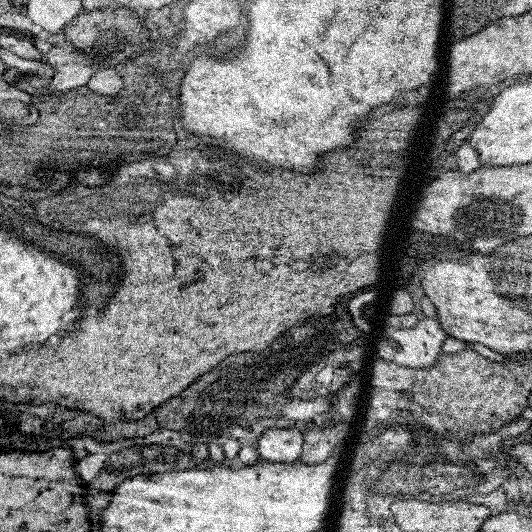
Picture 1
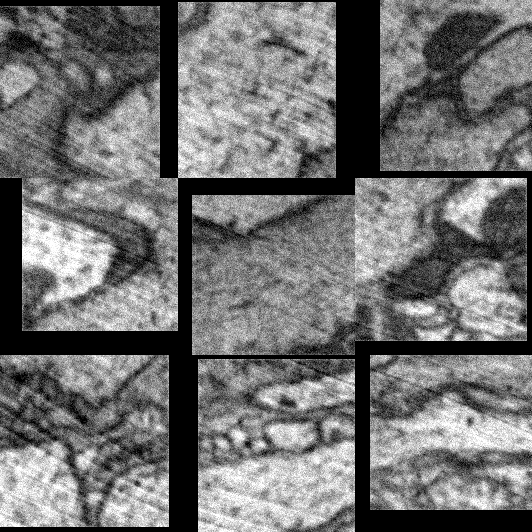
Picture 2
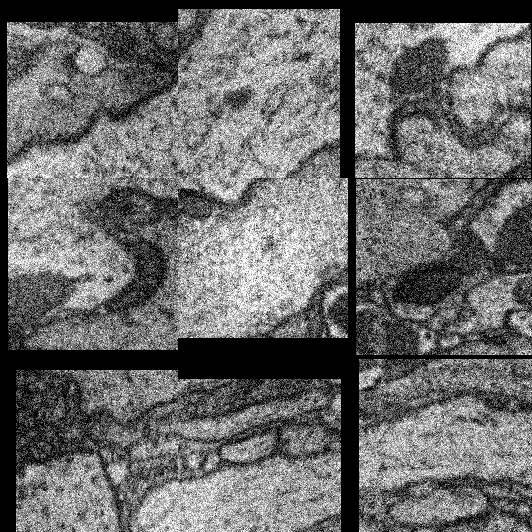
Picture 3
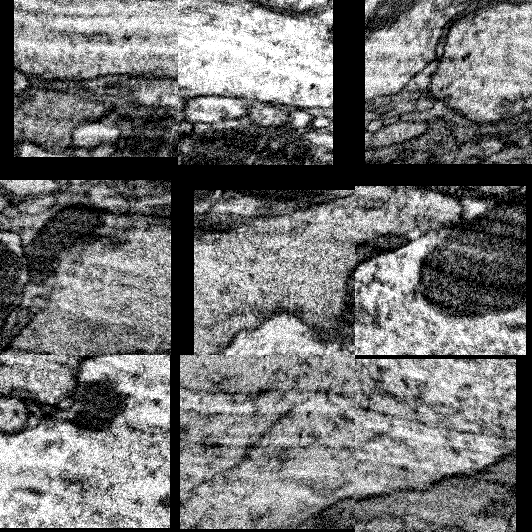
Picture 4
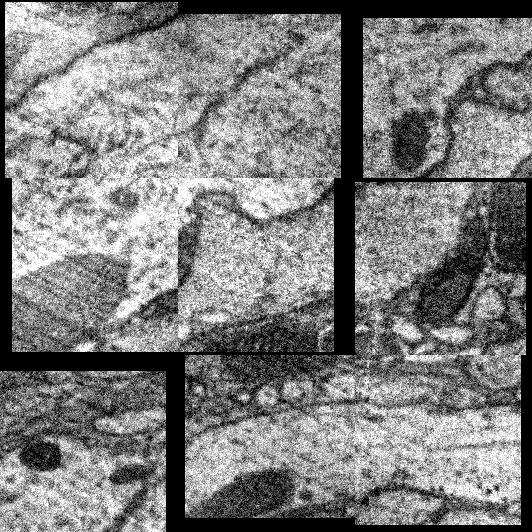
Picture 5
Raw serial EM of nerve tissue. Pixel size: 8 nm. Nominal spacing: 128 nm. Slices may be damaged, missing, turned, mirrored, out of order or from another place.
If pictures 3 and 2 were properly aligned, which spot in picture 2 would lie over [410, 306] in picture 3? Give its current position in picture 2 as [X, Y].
[409, 305]

